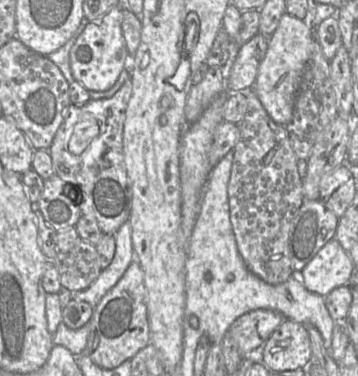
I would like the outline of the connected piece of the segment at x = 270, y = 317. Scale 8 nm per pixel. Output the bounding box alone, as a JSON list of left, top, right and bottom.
[228,309,284,359]

